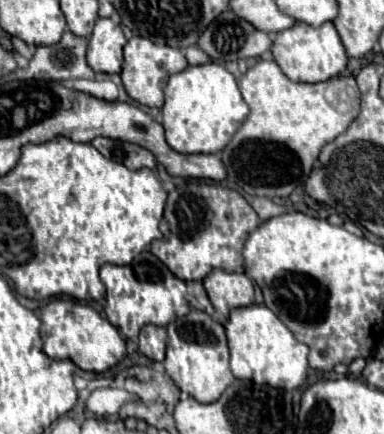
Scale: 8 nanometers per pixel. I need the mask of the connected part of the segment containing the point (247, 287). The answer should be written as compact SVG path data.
M215 270L203 280L203 284L211 304L215 306L213 318L221 324L227 322L227 316L233 308L253 304L253 282L245 274Z

